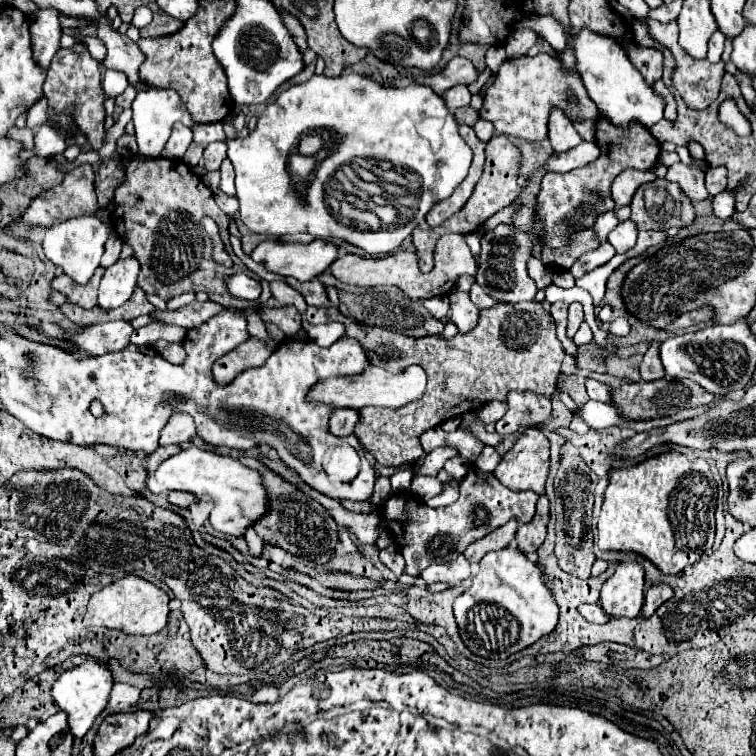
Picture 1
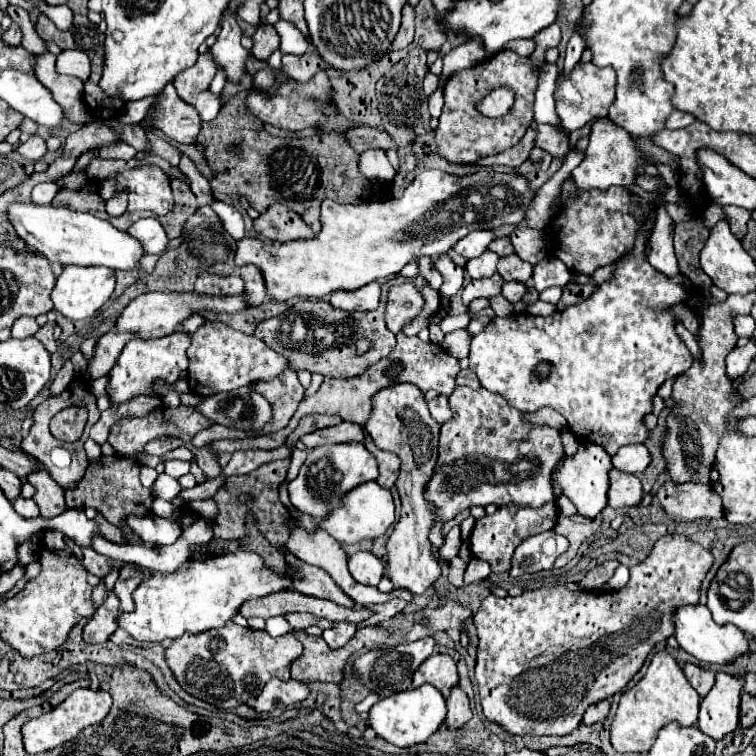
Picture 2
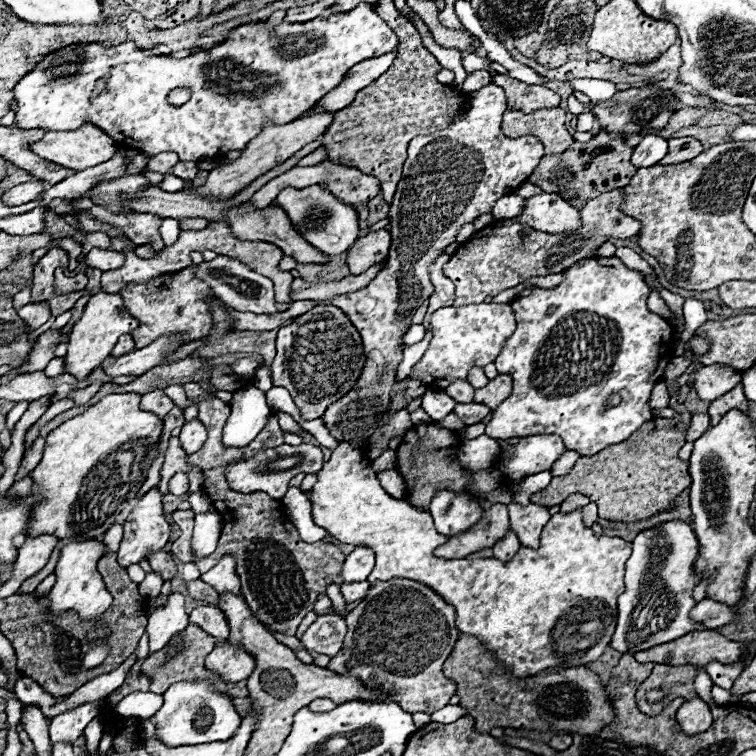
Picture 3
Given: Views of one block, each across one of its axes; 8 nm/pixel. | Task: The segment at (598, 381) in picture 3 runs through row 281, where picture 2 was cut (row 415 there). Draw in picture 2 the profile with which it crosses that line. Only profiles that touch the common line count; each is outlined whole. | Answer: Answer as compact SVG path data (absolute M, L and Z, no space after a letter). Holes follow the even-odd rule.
M640 234L636 246L630 254L618 260L614 278L600 284L596 292L580 304L574 304L562 312L550 316L532 314L510 314L506 318L490 318L486 328L472 338L470 344L470 368L476 372L480 384L504 396L514 408L522 412L536 412L542 406L558 410L566 420L570 430L580 442L594 442L606 448L610 456L626 444L640 444L648 438L648 430L642 418L652 412L652 396L668 378L676 378L686 372L692 364L692 354L686 344L674 332L676 318L666 310L668 306L682 302L688 292L682 288L682 276L672 278L654 270L646 256L646 234ZM540 360L554 364L548 378L538 380L534 368Z

